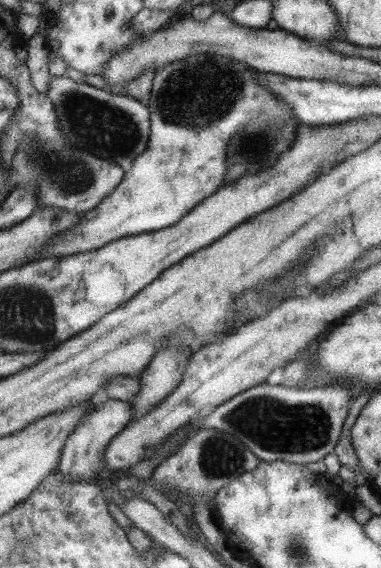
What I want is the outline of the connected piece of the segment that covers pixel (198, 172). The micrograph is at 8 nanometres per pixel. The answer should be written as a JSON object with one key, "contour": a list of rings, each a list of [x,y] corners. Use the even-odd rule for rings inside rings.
{"contour":[[[200,53],[200,54],[191,54],[186,58],[181,58],[180,61],[174,61],[168,63],[166,67],[160,68],[160,71],[155,72],[154,79],[151,84],[150,99],[148,100],[147,105],[149,111],[149,138],[147,147],[144,149],[144,152],[141,152],[134,160],[131,162],[131,167],[125,171],[123,177],[120,179],[116,188],[112,190],[111,193],[108,193],[108,196],[92,210],[84,212],[83,215],[79,218],[79,221],[70,228],[67,228],[65,231],[54,235],[49,242],[46,241],[41,253],[31,260],[34,262],[37,259],[44,259],[48,257],[57,258],[68,256],[71,254],[76,254],[78,252],[86,252],[94,250],[104,246],[107,242],[116,240],[117,238],[132,236],[135,234],[140,234],[143,232],[150,232],[155,230],[160,230],[166,228],[167,226],[172,226],[176,224],[180,218],[186,215],[196,204],[204,201],[210,194],[212,194],[218,187],[222,186],[222,177],[225,175],[225,156],[224,156],[224,147],[228,138],[242,130],[244,128],[245,122],[253,115],[258,113],[262,115],[270,124],[270,128],[280,128],[282,124],[286,124],[286,121],[296,121],[292,115],[292,109],[284,103],[284,101],[278,99],[276,95],[272,95],[270,91],[266,91],[264,86],[260,86],[258,79],[256,79],[256,71],[248,67],[246,64],[236,62],[227,56],[218,56],[213,53]]]}

